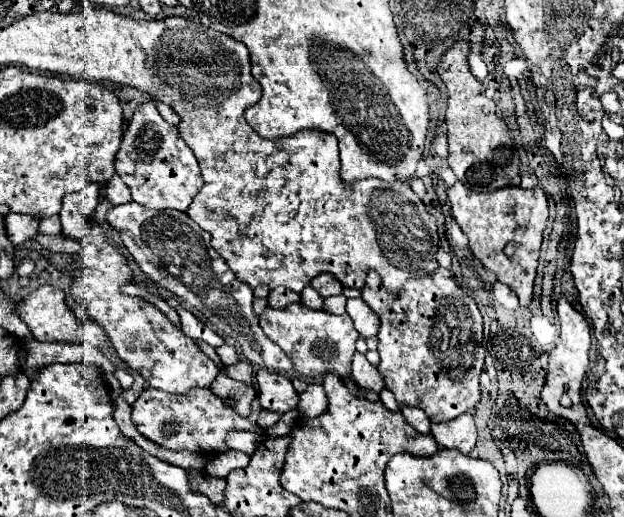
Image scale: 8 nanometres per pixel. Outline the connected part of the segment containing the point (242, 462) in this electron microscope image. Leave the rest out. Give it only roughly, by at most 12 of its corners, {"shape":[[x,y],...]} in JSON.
{"shape":[[232,450],[211,459],[205,471],[225,477],[233,469],[243,469],[251,455]]}

